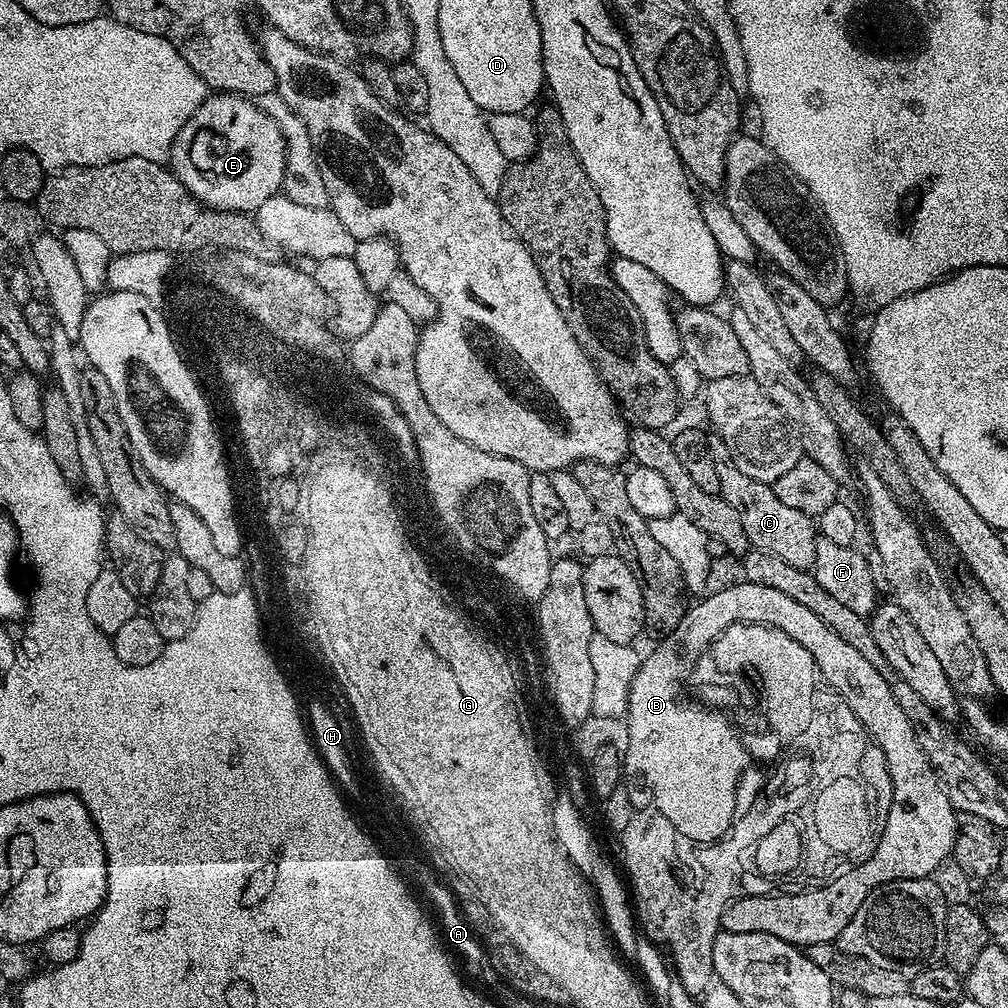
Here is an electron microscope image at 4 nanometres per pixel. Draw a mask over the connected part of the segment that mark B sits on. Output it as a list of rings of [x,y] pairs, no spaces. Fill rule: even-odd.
[[[747,582],[739,583],[740,584],[732,584],[729,588],[722,589],[721,592],[709,591],[707,595],[700,598],[705,598],[705,600],[700,600],[697,604],[695,601],[695,603],[689,607],[688,611],[684,613],[682,622],[678,622],[678,626],[674,631],[672,631],[669,636],[663,637],[663,639],[657,643],[660,645],[658,645],[649,656],[645,655],[643,659],[641,659],[640,668],[637,670],[637,673],[634,674],[633,681],[630,682],[628,694],[628,710],[626,713],[626,721],[628,720],[628,745],[623,745],[622,748],[622,759],[624,762],[622,792],[628,795],[628,800],[633,804],[631,806],[633,809],[639,810],[641,808],[653,808],[654,806],[658,806],[659,808],[664,808],[664,812],[668,812],[668,816],[672,816],[672,820],[676,820],[678,826],[686,826],[687,828],[699,828],[703,826],[709,834],[722,833],[723,823],[727,819],[727,815],[732,813],[732,788],[736,785],[736,772],[740,772],[740,768],[744,764],[744,752],[740,752],[740,744],[736,744],[736,736],[732,736],[732,732],[728,732],[728,724],[724,724],[724,720],[718,720],[716,711],[708,710],[708,713],[704,714],[703,710],[700,709],[703,707],[684,704],[684,700],[680,700],[680,684],[682,678],[686,678],[688,671],[695,668],[696,665],[700,663],[708,647],[713,644],[716,648],[716,656],[718,659],[733,663],[734,666],[740,668],[754,670],[754,674],[760,674],[760,678],[764,678],[766,684],[772,684],[772,686],[768,686],[768,688],[770,688],[772,692],[776,692],[776,696],[782,696],[782,700],[788,700],[788,704],[790,704],[790,706],[788,706],[788,710],[790,710],[788,714],[790,714],[790,716],[792,716],[792,710],[794,710],[794,704],[792,704],[792,702],[794,702],[794,700],[798,702],[800,696],[804,694],[804,720],[806,720],[808,708],[810,708],[810,700],[812,700],[812,698],[810,698],[812,668],[822,670],[822,674],[826,678],[828,685],[838,692],[844,701],[848,703],[850,710],[854,710],[858,722],[862,722],[862,726],[868,732],[870,739],[880,747],[880,755],[886,758],[886,766],[890,770],[890,782],[892,783],[892,805],[890,806],[888,817],[884,823],[884,831],[879,833],[877,840],[880,841],[877,842],[876,849],[872,852],[872,857],[870,857],[865,864],[857,863],[855,866],[852,866],[857,866],[857,868],[849,867],[847,870],[841,871],[839,875],[837,875],[841,875],[837,880],[832,878],[823,886],[809,887],[812,888],[809,892],[793,890],[787,894],[773,894],[771,896],[741,896],[739,900],[729,902],[724,908],[724,913],[720,919],[720,927],[723,931],[733,932],[734,934],[774,934],[774,938],[782,938],[782,942],[790,942],[797,946],[831,944],[839,941],[842,930],[846,930],[846,922],[850,922],[850,918],[854,918],[858,906],[862,906],[862,902],[867,898],[868,893],[871,892],[872,889],[879,888],[881,884],[889,884],[895,880],[922,880],[931,877],[933,875],[932,871],[934,871],[944,859],[947,861],[949,857],[951,857],[952,847],[956,841],[958,813],[956,809],[952,807],[952,803],[948,797],[948,791],[945,790],[943,784],[941,784],[939,778],[937,778],[936,771],[930,766],[930,762],[926,758],[926,754],[922,750],[922,746],[914,734],[914,726],[910,726],[910,718],[906,718],[905,712],[902,711],[902,706],[898,706],[898,698],[894,698],[894,694],[890,690],[886,678],[882,678],[882,674],[878,674],[878,670],[874,670],[874,666],[870,666],[870,662],[866,662],[866,658],[862,658],[862,654],[858,654],[858,650],[854,650],[854,646],[850,646],[850,642],[844,641],[843,638],[838,638],[838,634],[834,634],[834,630],[830,630],[830,626],[826,626],[826,622],[822,622],[822,618],[818,618],[818,614],[813,614],[811,610],[806,610],[806,606],[802,606],[802,602],[794,602],[794,598],[782,594],[782,590],[774,590],[771,586],[762,586],[761,584],[750,584]],[[780,690],[790,690],[790,694],[786,696],[786,694],[782,694]]]

